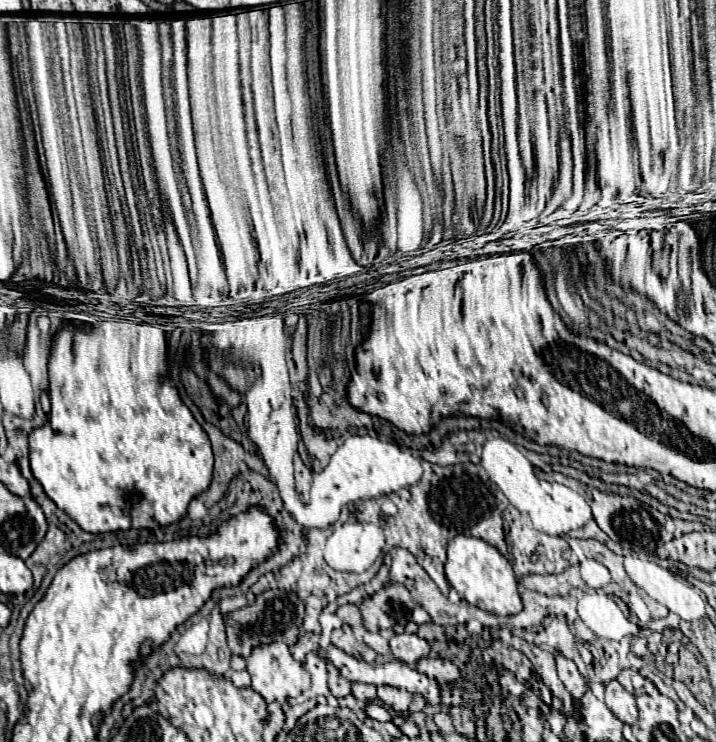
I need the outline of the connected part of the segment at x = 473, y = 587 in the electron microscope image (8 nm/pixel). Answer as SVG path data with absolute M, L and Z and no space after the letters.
M461 534L449 542L445 576L449 584L459 592L459 596L473 606L479 606L497 616L511 616L523 610L523 602L517 592L517 578L511 564L503 554L499 554L499 550L479 538L469 538Z

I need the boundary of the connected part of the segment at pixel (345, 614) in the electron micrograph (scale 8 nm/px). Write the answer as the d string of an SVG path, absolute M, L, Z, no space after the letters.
M355 604L341 606L341 608L337 610L337 616L339 616L345 624L349 624L353 630L361 630L361 628L363 628L363 622L361 622L361 612L359 612L359 608L357 608Z

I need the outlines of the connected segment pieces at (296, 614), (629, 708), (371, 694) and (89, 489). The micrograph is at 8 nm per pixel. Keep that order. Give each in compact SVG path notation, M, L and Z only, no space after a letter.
M267 590L259 594L251 606L235 610L225 616L227 644L233 654L239 654L243 658L249 658L255 646L269 642L285 642L287 646L293 646L299 640L299 628L303 624L303 616L305 616L305 606L297 594L285 590Z
M611 680L605 688L605 704L609 710L625 724L635 724L637 722L637 706L635 706L635 696L629 694L617 680Z
M353 684L353 696L357 700L371 702L377 698L377 692L375 692L375 686L371 686L371 684Z
M105 320L105 322L93 324L89 332L85 330L73 332L63 328L59 334L55 334L55 342L51 346L51 362L49 362L51 412L47 416L47 422L29 434L31 470L33 470L33 476L41 482L45 494L85 532L99 534L99 532L115 532L115 530L129 530L129 528L155 528L155 526L175 524L187 514L187 506L191 498L207 490L207 486L211 484L211 474L213 474L211 442L205 430L193 418L191 410L179 400L177 388L169 382L167 376L169 376L167 338L165 338L165 332L153 324L135 324L129 320Z

